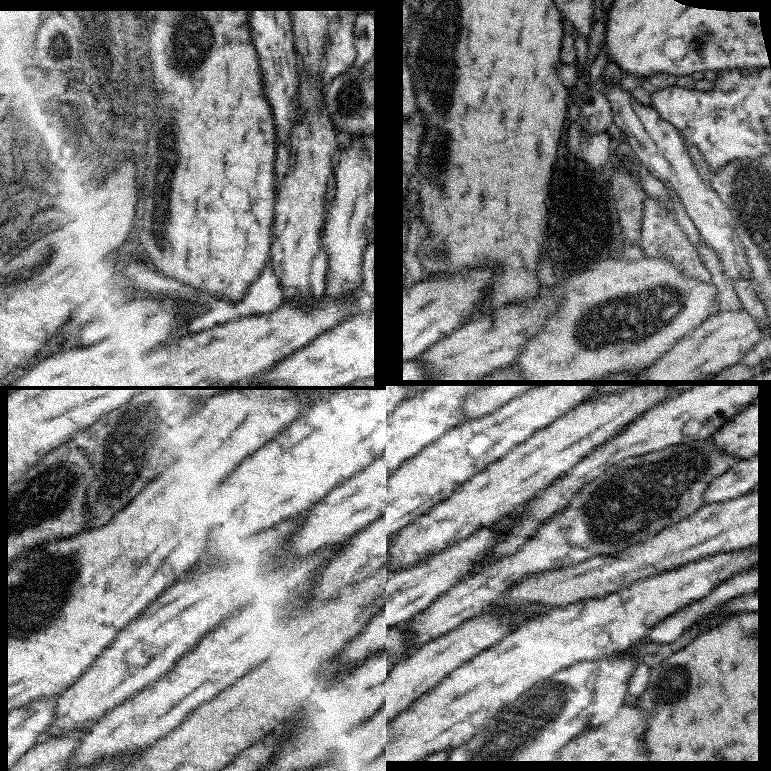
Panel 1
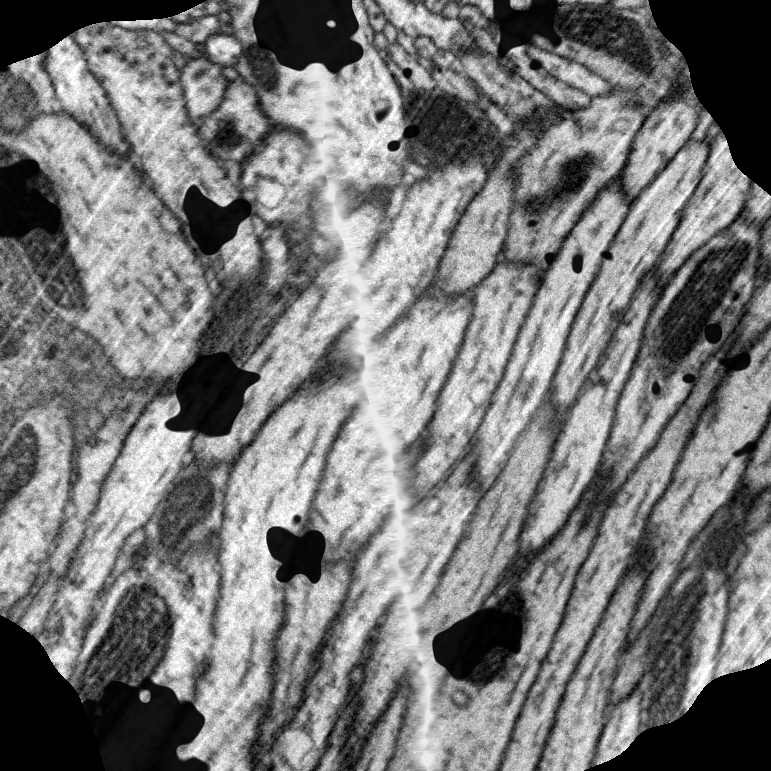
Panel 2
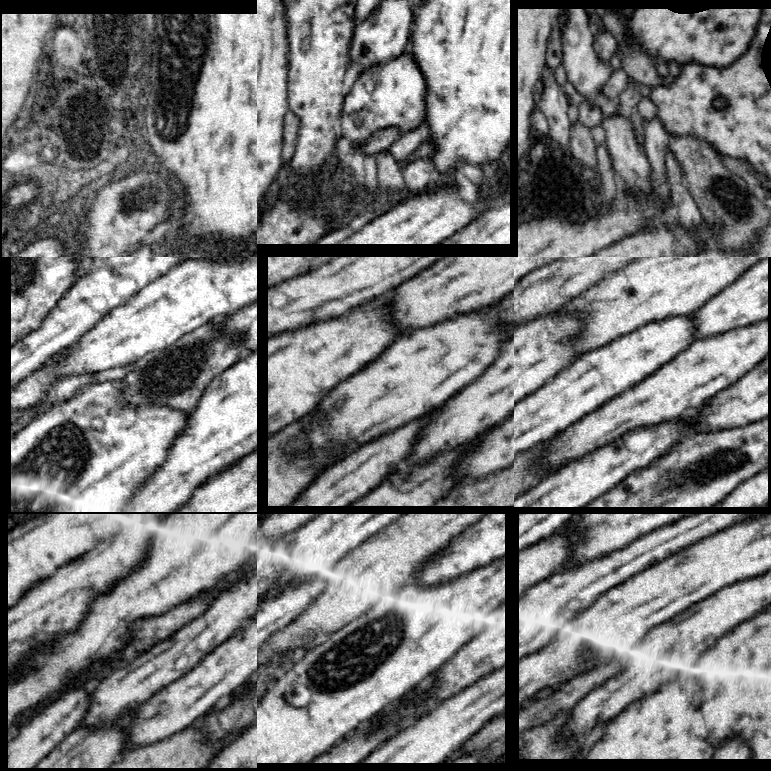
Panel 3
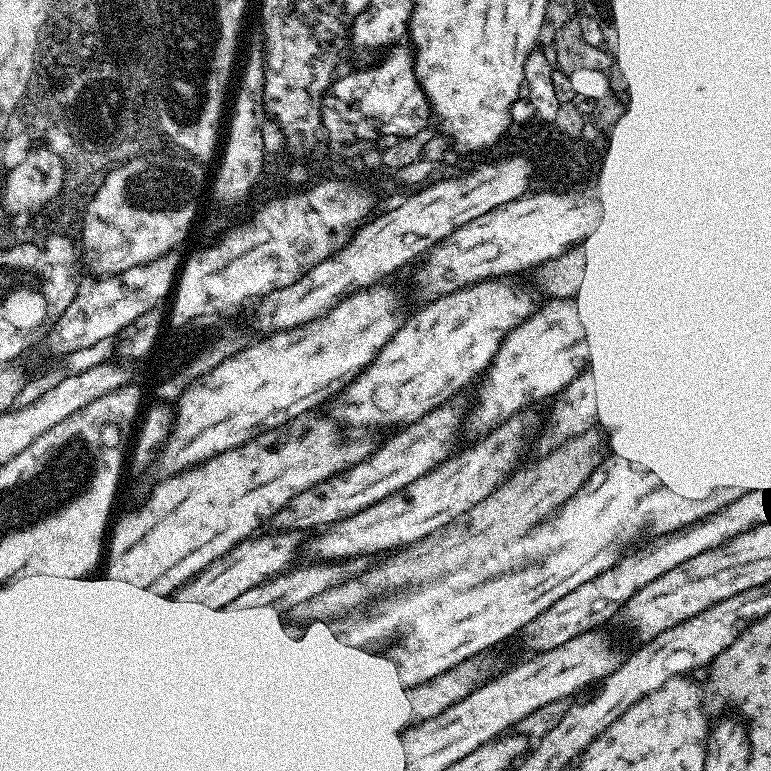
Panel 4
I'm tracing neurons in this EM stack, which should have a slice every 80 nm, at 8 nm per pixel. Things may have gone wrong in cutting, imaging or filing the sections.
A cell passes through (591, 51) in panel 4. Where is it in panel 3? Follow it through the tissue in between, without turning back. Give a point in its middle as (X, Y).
(585, 71)

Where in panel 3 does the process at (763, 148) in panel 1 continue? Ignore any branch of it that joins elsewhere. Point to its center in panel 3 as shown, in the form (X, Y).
(768, 121)

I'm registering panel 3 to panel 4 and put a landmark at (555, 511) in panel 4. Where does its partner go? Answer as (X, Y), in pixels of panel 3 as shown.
(535, 489)

